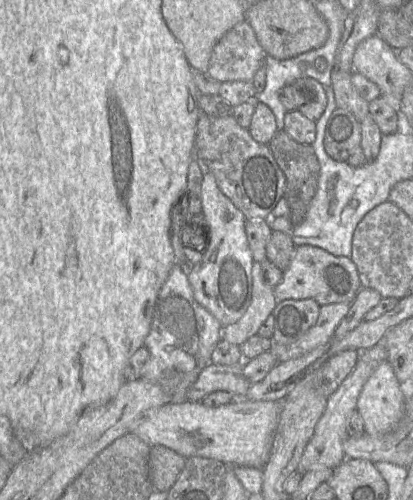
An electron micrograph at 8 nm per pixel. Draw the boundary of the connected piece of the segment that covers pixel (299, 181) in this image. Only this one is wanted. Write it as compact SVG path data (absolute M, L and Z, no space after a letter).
M278 130L267 145L278 166L285 174L286 187L283 197L289 205L289 218L293 226L297 226L305 219L310 203L316 194L320 175L320 164L311 145L298 143L284 130Z

